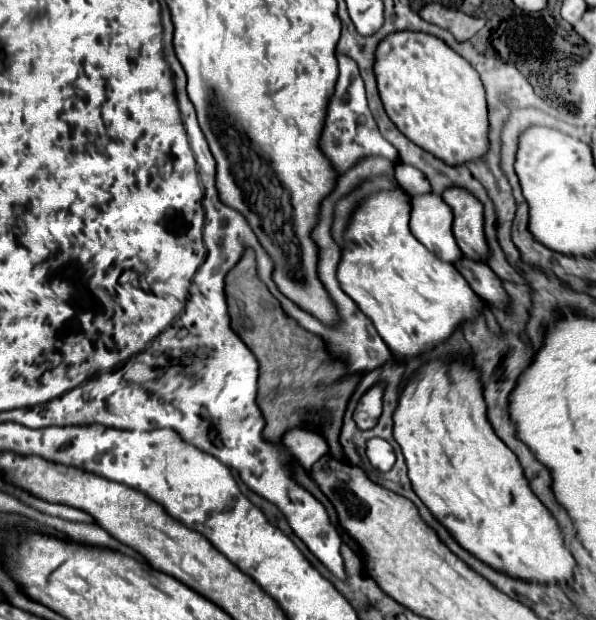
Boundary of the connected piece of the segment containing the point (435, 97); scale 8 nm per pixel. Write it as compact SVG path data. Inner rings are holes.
M396 31L376 47L376 87L390 121L418 147L436 155L448 165L460 165L478 159L488 151L488 109L482 81L474 67L452 51L442 39L416 31Z

